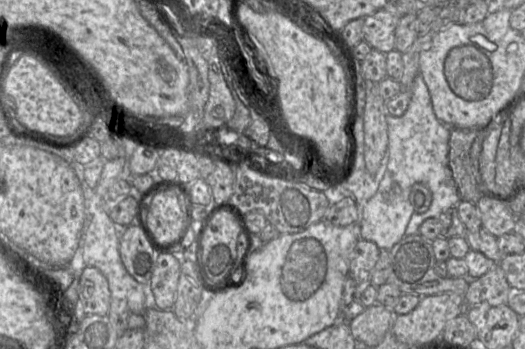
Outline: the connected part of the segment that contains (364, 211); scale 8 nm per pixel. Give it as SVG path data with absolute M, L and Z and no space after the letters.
M418 74L412 85L410 86L410 92L411 92L411 99L408 104L408 107L405 111L405 113L402 116L399 117L394 117L392 115L387 114L387 126L388 126L388 149L387 149L387 169L386 172L384 173L383 179L381 180L379 187L376 191L376 193L360 207L360 219L359 219L359 225L360 225L360 237L361 239L371 241L375 243L380 250L390 250L395 244L397 244L404 236L405 236L405 231L407 228L407 225L410 221L411 216L414 213L413 207L410 203L410 192L412 185L415 183L422 183L424 184L432 193L432 202L429 207L429 209L424 212L426 213L426 218L423 218L421 222L424 222L425 220L429 218L438 218L442 213L446 212L452 207L456 207L456 205L461 201L460 196L458 193L458 190L456 188L455 182L452 177L451 170L448 165L448 152L449 152L449 137L450 137L450 128L446 125L444 125L441 121L438 120L436 117L433 107L432 107L432 102L431 102L431 97L430 93L428 90L428 87L422 77L421 74Z

